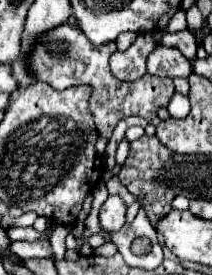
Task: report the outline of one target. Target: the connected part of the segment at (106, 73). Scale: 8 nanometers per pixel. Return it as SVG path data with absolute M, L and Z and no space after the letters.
M63 23L55 29L39 35L33 49L27 55L27 67L29 67L29 73L35 77L35 81L43 81L57 91L69 89L73 85L91 85L95 89L95 95L93 95L95 127L107 139L111 137L117 123L125 117L139 115L139 117L145 117L151 121L161 107L169 105L169 101L175 93L171 79L143 75L139 81L123 83L117 77L113 77L113 73L109 71L109 57L113 51L117 51L115 43L103 43L103 45L95 47L83 35L81 29L71 27L69 23Z

